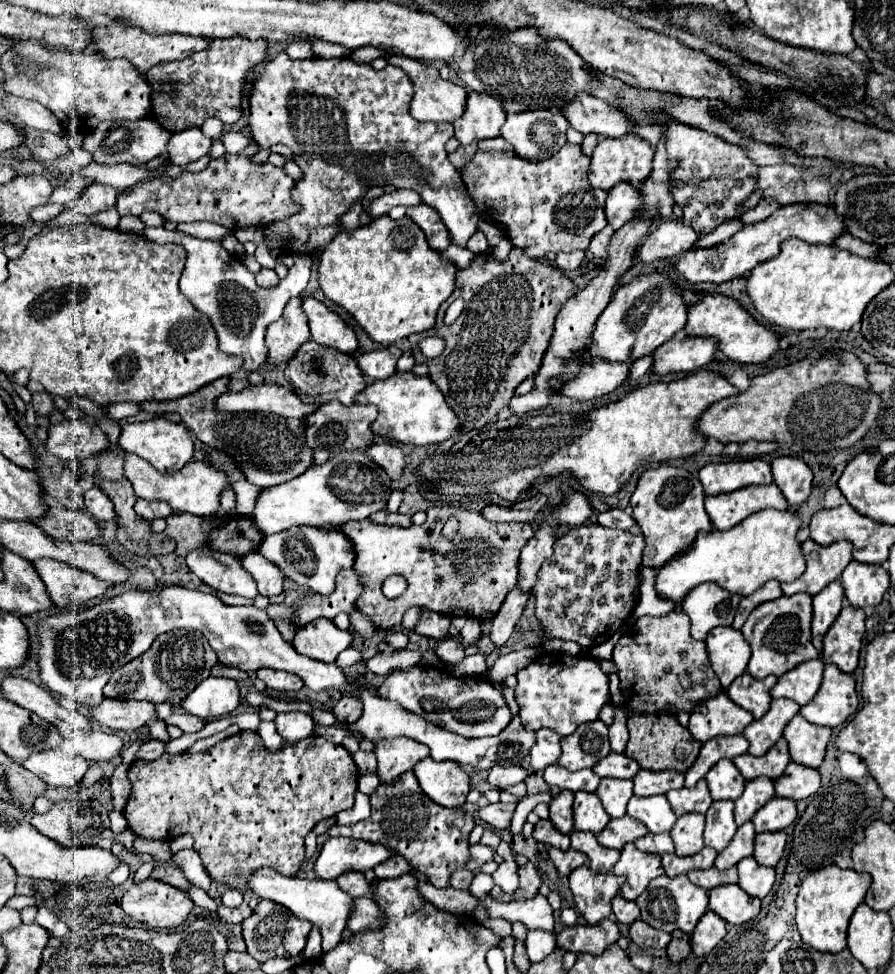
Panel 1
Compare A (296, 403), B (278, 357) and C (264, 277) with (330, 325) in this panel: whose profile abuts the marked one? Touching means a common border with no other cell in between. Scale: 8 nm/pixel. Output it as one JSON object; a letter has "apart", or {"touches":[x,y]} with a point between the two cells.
{"A":"apart","B":{"touches":[306,319]},"C":"apart"}

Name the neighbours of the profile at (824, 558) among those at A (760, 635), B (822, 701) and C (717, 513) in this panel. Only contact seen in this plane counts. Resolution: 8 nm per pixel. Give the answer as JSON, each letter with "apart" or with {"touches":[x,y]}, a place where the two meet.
{"A":{"touches":[799,592]},"B":"apart","C":"apart"}

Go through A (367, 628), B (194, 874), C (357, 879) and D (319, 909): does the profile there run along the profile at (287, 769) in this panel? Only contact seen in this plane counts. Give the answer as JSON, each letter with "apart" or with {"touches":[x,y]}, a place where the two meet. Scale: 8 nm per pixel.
{"A":"apart","B":{"touches":[203,863]},"C":"apart","D":{"touches":[272,869]}}

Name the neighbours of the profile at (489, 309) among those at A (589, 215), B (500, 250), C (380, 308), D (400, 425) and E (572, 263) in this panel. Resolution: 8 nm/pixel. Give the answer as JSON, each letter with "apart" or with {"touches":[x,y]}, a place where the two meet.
{"A":{"touches":[526,253]},"B":{"touches":[500,260]},"C":{"touches":[435,318]},"D":{"touches":[446,402]},"E":{"touches":[562,270]}}

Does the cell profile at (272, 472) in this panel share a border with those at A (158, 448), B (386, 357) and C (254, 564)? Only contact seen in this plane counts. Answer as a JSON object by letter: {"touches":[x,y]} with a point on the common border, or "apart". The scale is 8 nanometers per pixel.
{"A":{"touches":[188,429]},"B":"apart","C":"apart"}

